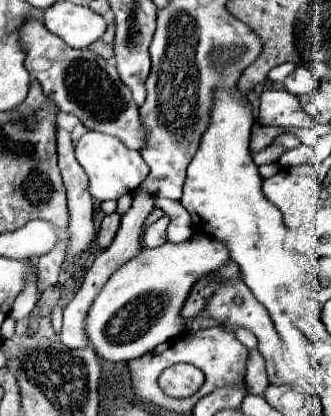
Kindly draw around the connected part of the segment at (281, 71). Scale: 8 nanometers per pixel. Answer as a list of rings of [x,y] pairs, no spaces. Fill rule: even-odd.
[[[282,64],[282,66],[274,66],[272,70],[270,70],[270,74],[268,74],[268,78],[272,80],[272,82],[282,82],[292,70],[294,70],[296,66],[294,64]]]

